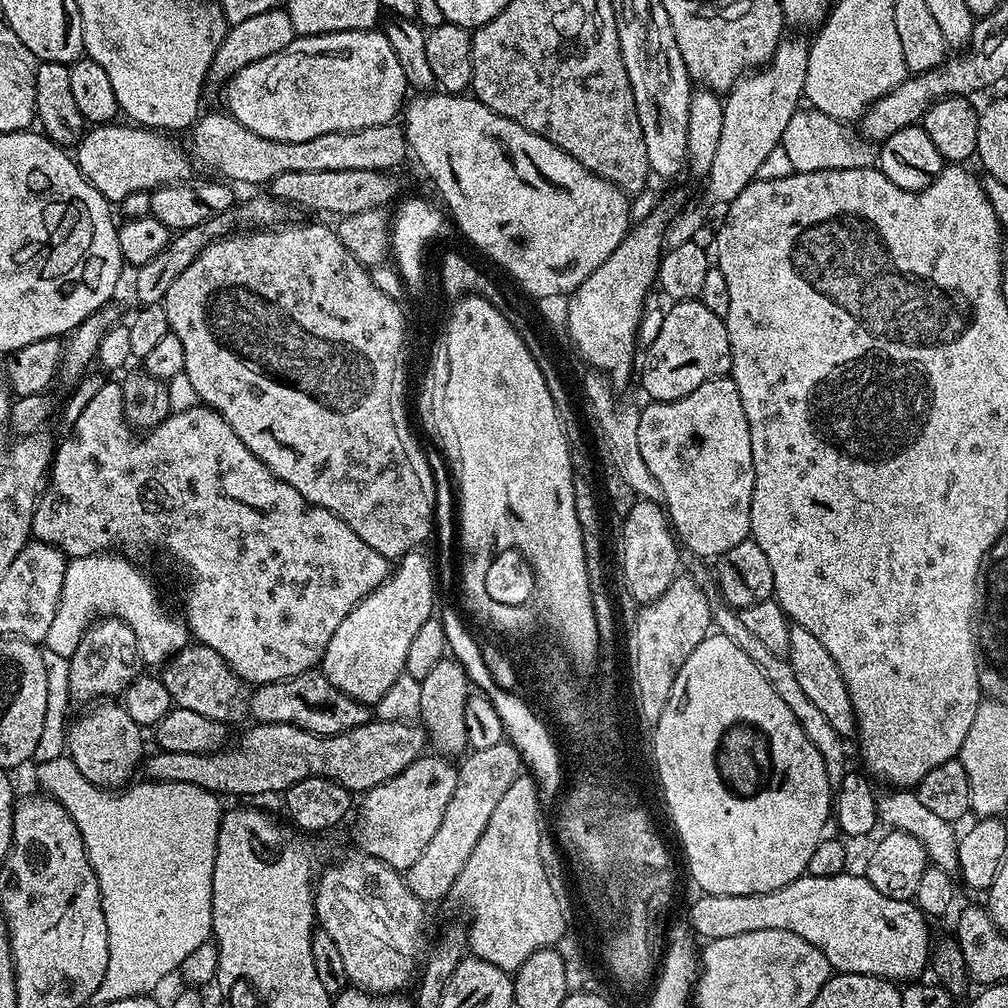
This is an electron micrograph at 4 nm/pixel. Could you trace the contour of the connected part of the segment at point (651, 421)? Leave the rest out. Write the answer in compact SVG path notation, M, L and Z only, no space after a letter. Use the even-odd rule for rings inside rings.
M719 376L710 382L702 382L698 390L680 400L661 400L643 405L638 418L638 447L642 449L646 466L650 466L650 474L654 474L662 490L662 503L679 543L685 549L688 547L693 557L717 558L749 539L750 502L754 494L750 426L746 422L746 410L742 410L742 398L738 398L738 386L731 378Z

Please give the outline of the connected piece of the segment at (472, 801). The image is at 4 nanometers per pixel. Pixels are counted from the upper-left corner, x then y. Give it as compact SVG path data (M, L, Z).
M507 742L486 746L486 750L469 751L460 762L454 794L446 806L446 814L442 814L442 826L430 838L422 858L403 873L412 893L428 906L451 893L462 866L466 866L466 858L470 858L470 850L478 846L478 838L482 838L482 830L486 830L490 814L494 814L494 806L498 806L502 794L510 790L522 772L520 756L514 745Z

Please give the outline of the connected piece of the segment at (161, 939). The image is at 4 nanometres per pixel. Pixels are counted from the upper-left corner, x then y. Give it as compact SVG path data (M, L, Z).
M67 755L54 758L50 762L39 762L37 767L36 776L40 779L40 784L45 793L51 796L52 799L57 800L66 811L70 814L70 818L74 818L74 826L78 826L78 830L82 834L82 842L86 846L86 854L88 855L88 861L90 866L94 870L94 874L98 878L98 890L100 891L100 897L102 898L102 914L106 918L106 930L108 931L108 965L106 966L106 974L102 978L102 986L98 986L94 990L94 994L91 998L93 1005L100 1004L100 1006L106 1006L110 1002L118 1002L122 998L134 998L135 996L143 996L151 993L152 988L156 988L168 975L175 973L179 969L180 964L190 954L194 954L194 950L198 950L198 946L209 943L212 936L212 879L214 878L214 858L216 857L216 847L218 846L218 830L220 829L220 817L222 815L222 807L220 808L221 797L215 792L207 792L204 788L199 788L193 784L187 784L186 782L143 782L144 784L133 783L131 786L125 787L123 790L108 791L103 788L96 788L88 780L83 778L75 778L76 780L68 780L68 772L70 773L70 760Z

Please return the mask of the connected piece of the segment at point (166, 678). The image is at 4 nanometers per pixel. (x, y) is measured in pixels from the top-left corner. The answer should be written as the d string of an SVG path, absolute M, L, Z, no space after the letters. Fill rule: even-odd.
M189 642L163 665L162 679L175 707L194 710L197 714L206 714L206 718L225 722L233 722L240 715L245 715L245 685L235 670L210 650L210 646Z

